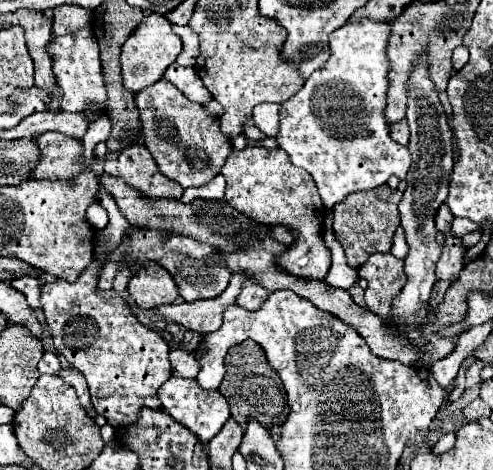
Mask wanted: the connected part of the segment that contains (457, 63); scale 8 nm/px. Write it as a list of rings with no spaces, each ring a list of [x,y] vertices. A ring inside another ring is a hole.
[[[464,45],[458,46],[454,49],[452,55],[452,63],[455,70],[460,70],[468,60],[469,51]]]

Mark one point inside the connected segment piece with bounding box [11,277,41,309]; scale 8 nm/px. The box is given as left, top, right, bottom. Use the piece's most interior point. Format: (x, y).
(31, 288)

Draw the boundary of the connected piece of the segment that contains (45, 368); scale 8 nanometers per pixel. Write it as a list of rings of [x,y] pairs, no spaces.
[[[45,351],[45,355],[39,361],[39,373],[59,373],[59,371],[61,371],[59,357],[51,351]]]

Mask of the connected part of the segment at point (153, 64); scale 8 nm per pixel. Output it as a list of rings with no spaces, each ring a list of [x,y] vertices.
[[[147,15],[141,25],[129,35],[129,39],[125,41],[123,45],[123,51],[121,51],[121,69],[123,69],[123,85],[133,91],[133,93],[139,93],[141,89],[157,83],[165,69],[175,63],[177,55],[181,53],[181,39],[173,33],[171,29],[171,23],[167,21],[167,17],[163,15]]]

